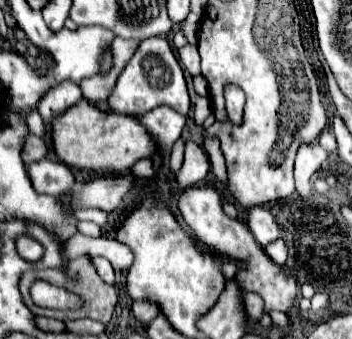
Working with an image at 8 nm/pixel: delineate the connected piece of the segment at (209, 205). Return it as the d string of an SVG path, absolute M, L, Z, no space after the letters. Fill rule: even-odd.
M195 185L195 187L187 187L177 201L179 213L185 219L185 223L193 229L193 233L199 237L199 241L209 247L215 253L221 255L229 255L233 259L239 259L241 265L235 279L239 281L239 285L245 291L253 291L259 293L265 301L265 311L277 309L277 311L291 311L291 307L297 305L297 283L295 277L291 277L283 267L275 265L265 251L255 243L253 235L249 233L247 225L239 219L231 219L223 213L221 207L221 193L213 187L213 185Z

